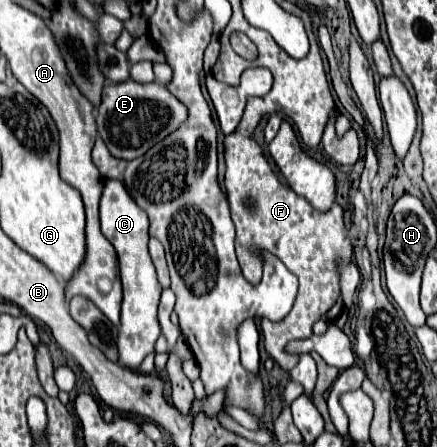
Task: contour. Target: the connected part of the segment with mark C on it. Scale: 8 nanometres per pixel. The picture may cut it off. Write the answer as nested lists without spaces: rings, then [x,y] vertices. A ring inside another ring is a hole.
[[[107,181],[101,195],[101,231],[111,241],[119,257],[119,271],[123,281],[123,305],[121,305],[121,327],[117,337],[119,365],[137,369],[143,359],[153,353],[153,345],[161,335],[157,321],[157,307],[161,297],[161,285],[155,275],[155,267],[147,253],[147,215],[137,207],[121,181]]]

